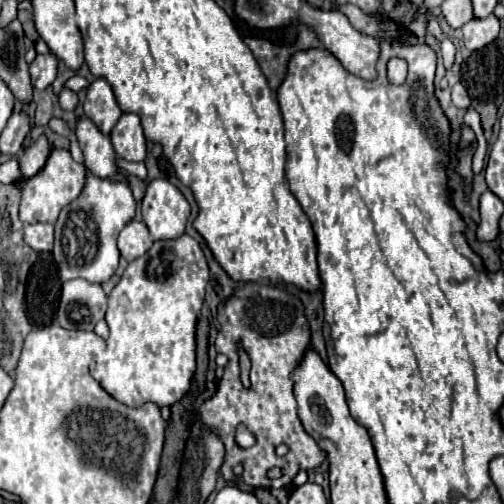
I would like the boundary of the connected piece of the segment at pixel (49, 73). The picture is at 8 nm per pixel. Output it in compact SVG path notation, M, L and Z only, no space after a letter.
M38 54L36 60L30 64L30 76L32 76L32 86L38 90L44 90L50 86L56 78L58 72L58 58L54 54Z

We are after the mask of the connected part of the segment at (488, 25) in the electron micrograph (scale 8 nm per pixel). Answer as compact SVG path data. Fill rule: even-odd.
M494 14L486 16L486 18L472 18L470 22L466 22L462 26L464 44L472 52L480 50L498 36L498 30L500 30L500 22Z

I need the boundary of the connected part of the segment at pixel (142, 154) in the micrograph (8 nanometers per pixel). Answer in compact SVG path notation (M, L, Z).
M124 112L110 132L112 148L128 162L142 162L146 158L146 140L140 126L140 116Z

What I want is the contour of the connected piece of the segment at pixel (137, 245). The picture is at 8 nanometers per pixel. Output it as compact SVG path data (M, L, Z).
M130 220L118 236L118 250L122 258L128 262L140 258L152 246L152 236L148 234L148 226L138 220Z

